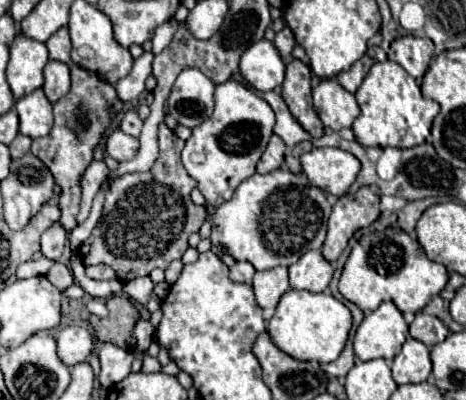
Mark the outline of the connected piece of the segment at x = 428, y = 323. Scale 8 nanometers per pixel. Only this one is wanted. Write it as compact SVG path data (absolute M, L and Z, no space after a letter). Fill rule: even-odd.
M419 312L415 316L415 320L409 324L409 334L423 342L425 346L435 346L439 342L443 342L449 334L449 330L445 328L445 324L437 318L437 316L431 316L431 314L425 314L425 312Z

